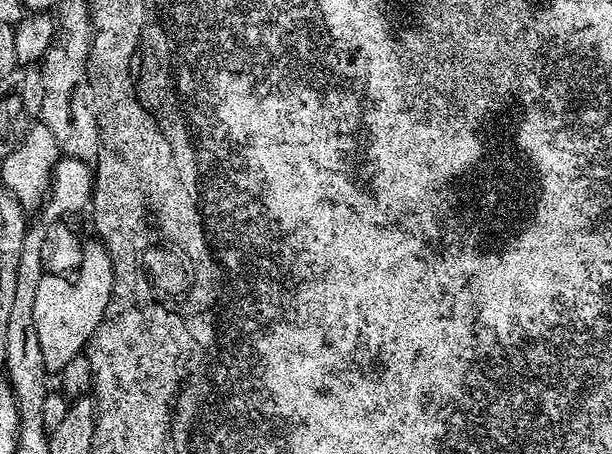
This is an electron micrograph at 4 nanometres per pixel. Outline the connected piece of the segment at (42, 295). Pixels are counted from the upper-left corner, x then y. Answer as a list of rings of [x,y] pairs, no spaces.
[[[99,246],[97,250],[98,252],[91,251],[91,249],[84,250],[82,264],[80,264],[76,270],[76,277],[78,277],[78,280],[76,280],[75,283],[72,281],[73,278],[67,277],[65,274],[53,275],[46,273],[42,276],[40,286],[36,292],[36,305],[34,308],[36,309],[36,334],[40,336],[40,350],[44,352],[44,365],[46,366],[47,372],[62,372],[64,365],[67,365],[68,361],[72,360],[77,355],[83,354],[84,348],[89,344],[91,337],[94,336],[94,330],[100,325],[100,321],[108,309],[108,301],[112,297],[112,285],[114,284],[114,268],[110,266],[110,254],[108,253],[108,249],[106,247]]]

